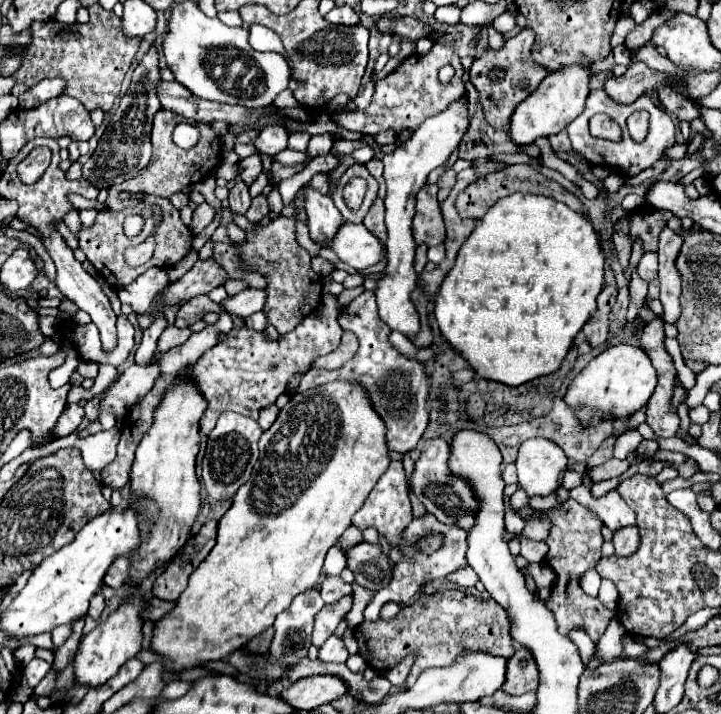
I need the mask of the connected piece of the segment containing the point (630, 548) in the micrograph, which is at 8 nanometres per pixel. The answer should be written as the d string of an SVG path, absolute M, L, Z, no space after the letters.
M635 525L625 527L625 529L617 529L615 537L613 537L613 545L615 545L615 553L621 557L631 555L637 547L639 547L639 531Z

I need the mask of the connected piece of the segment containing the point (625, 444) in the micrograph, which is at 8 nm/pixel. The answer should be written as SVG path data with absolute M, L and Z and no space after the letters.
M637 430L627 431L617 437L613 456L619 460L627 458L629 453L635 452L643 438Z

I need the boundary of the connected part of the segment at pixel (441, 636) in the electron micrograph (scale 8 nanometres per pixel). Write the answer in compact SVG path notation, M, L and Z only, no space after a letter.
M455 589L421 595L413 605L405 605L397 617L389 621L363 621L355 629L355 637L359 641L359 653L379 671L389 671L401 663L403 657L415 653L416 660L407 677L407 687L411 687L425 669L451 665L457 655L465 651L485 651L505 659L515 653L507 631L505 609L501 609L493 599L481 601L479 597Z

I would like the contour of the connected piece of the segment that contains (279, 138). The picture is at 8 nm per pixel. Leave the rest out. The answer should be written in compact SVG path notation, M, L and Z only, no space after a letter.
M269 125L263 131L259 131L259 135L255 139L255 147L259 153L273 157L279 151L287 149L287 137L289 137L289 131L285 131L283 127L277 127L277 125Z

